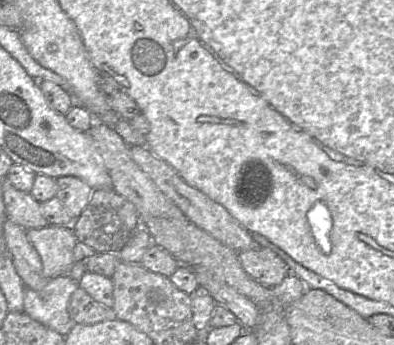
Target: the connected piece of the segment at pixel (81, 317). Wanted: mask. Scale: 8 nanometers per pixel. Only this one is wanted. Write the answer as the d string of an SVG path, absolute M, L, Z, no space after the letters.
M80 287L70 297L68 312L75 324L96 324L113 318L112 309L95 301Z

